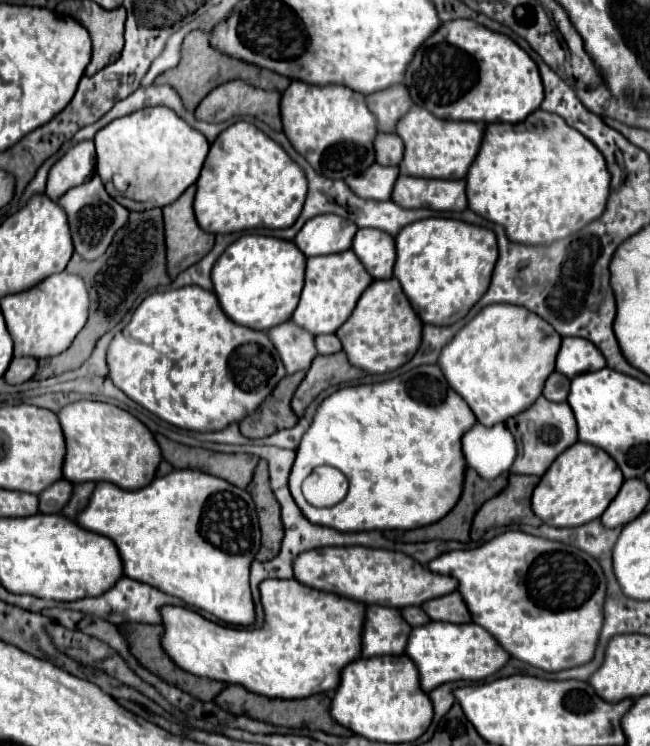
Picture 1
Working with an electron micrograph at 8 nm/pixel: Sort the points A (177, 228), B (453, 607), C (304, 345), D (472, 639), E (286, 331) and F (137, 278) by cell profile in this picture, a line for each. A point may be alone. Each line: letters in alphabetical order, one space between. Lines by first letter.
A
B
C E
D
F

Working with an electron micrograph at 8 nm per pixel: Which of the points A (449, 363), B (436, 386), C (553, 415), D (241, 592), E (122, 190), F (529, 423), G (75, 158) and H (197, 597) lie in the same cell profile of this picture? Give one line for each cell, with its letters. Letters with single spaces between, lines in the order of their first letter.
A
B
C F
D H
E
G

